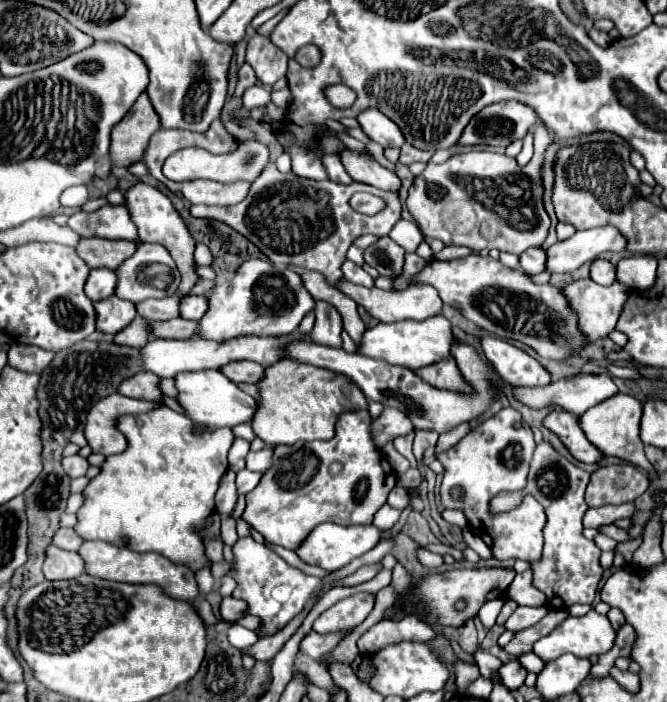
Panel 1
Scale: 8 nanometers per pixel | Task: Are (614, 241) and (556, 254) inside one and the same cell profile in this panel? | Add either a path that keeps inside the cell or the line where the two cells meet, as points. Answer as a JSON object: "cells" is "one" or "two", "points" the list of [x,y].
{"cells":"one","points":[[584,243]]}

